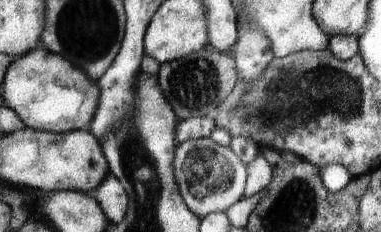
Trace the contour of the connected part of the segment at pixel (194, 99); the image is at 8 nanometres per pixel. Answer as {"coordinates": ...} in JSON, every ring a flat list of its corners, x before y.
{"coordinates":[[205,46,200,51,179,60,172,60,171,63,160,64,157,75,165,98,181,121,212,115,240,82,235,57,231,53,222,53,211,46]]}

